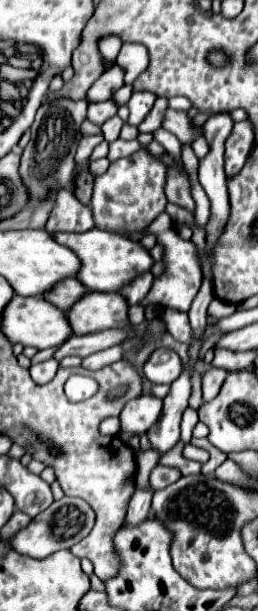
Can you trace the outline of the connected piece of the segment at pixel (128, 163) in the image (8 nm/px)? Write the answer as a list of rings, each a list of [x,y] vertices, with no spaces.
[[[148,142],[140,144],[142,148],[134,152],[128,158],[120,158],[110,164],[110,168],[94,178],[94,192],[92,192],[92,214],[96,228],[106,230],[106,232],[116,232],[122,236],[132,236],[132,234],[144,234],[148,226],[154,222],[158,214],[166,210],[166,178],[168,178],[168,164],[162,160],[156,160],[148,152]]]

